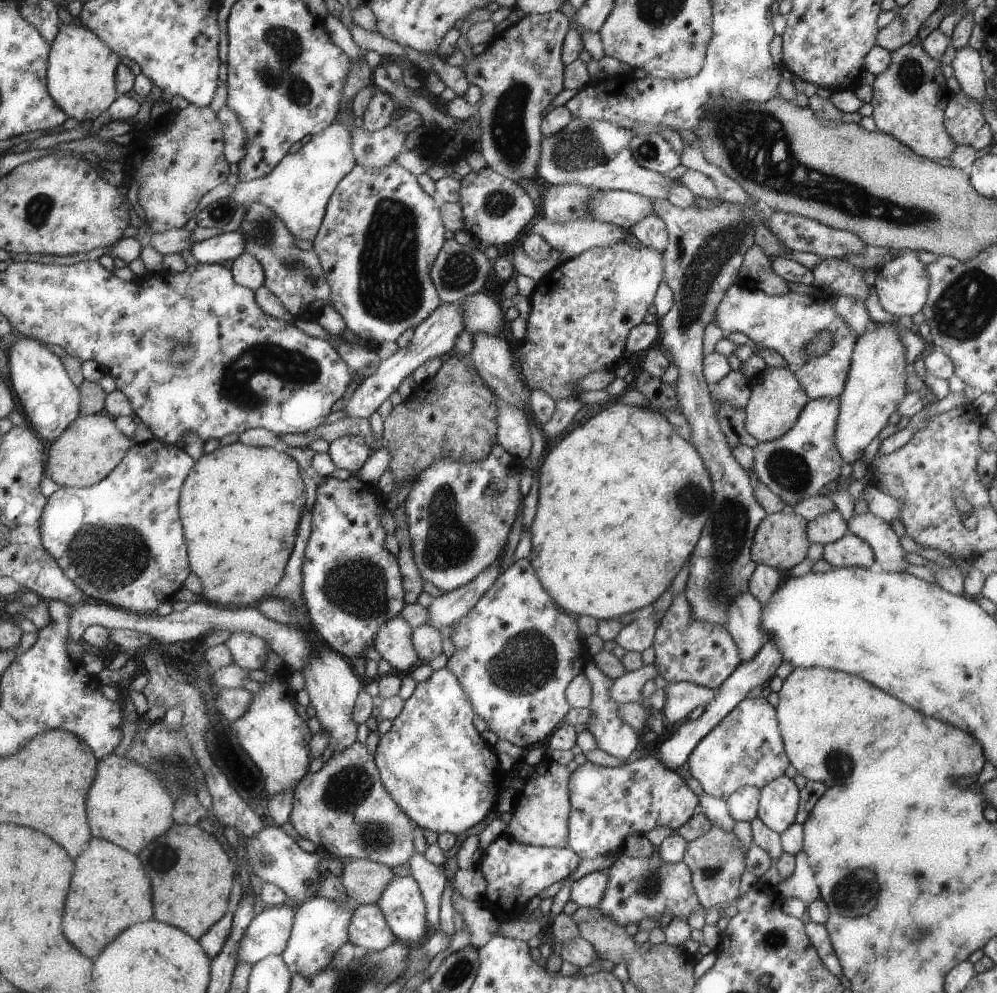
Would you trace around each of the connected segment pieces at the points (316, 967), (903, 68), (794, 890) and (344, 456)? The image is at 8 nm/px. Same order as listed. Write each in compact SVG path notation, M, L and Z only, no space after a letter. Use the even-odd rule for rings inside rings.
M315 896L298 905L287 950L281 955L288 971L291 974L314 975L326 969L335 952L349 940L348 930L357 906L346 897L330 899Z
M911 42L893 51L889 68L876 75L872 89L871 104L878 130L894 136L920 157L934 162L940 158L950 158L958 145L944 124L950 90L940 70L940 61L932 59L920 42Z
M804 851L795 855L795 870L786 880L774 886L783 899L793 897L810 903L820 897L818 881L815 872L809 863L808 854Z
M341 434L330 444L328 453L336 469L348 470L352 474L358 473L366 465L372 450L366 439Z

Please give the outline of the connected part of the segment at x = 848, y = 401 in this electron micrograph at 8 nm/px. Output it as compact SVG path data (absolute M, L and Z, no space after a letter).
M878 323L858 338L846 388L837 398L839 416L835 426L834 442L843 463L853 465L860 460L870 443L888 424L892 414L898 410L908 394L906 366L908 364L905 362L904 348L892 326Z

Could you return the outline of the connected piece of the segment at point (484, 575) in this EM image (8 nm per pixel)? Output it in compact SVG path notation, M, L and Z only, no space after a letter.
M503 560L492 562L478 577L463 585L459 590L444 593L435 598L428 608L430 619L426 623L434 629L450 627L464 617L478 603L501 574Z

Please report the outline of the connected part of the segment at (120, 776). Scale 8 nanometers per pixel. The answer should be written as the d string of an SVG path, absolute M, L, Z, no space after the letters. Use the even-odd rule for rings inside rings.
M113 753L100 760L98 778L90 790L87 812L94 836L112 840L134 854L174 824L172 812L175 802L170 791L166 790L158 776L126 756Z

